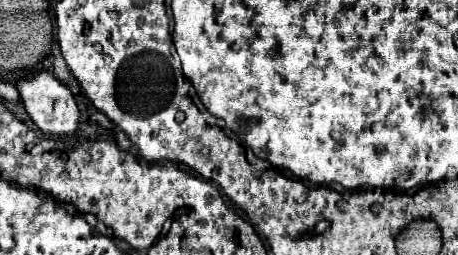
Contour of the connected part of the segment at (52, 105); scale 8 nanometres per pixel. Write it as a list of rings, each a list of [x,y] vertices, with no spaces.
[[[45,71],[31,73],[17,81],[17,89],[21,93],[21,101],[23,101],[29,117],[43,133],[65,135],[65,137],[73,137],[77,133],[77,129],[81,125],[81,113],[73,99],[73,93],[69,91],[69,87],[59,83],[51,73],[45,73]]]

